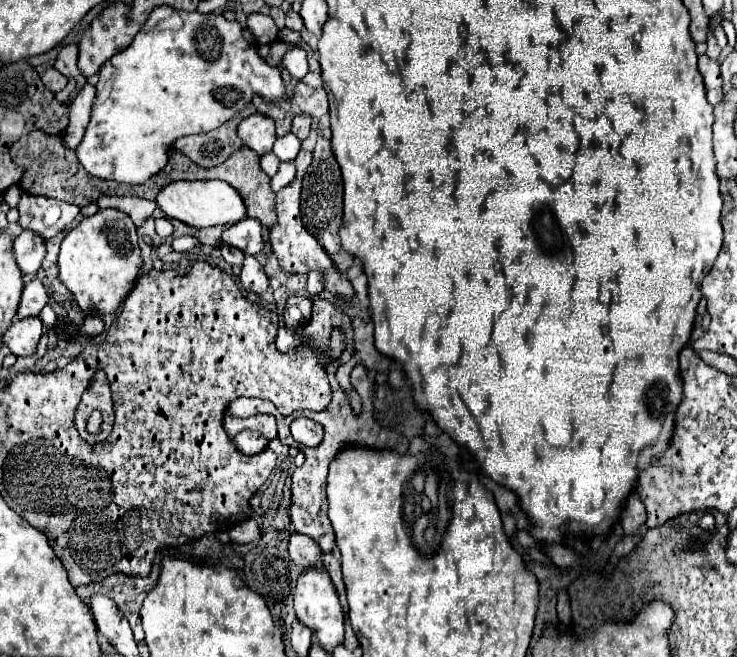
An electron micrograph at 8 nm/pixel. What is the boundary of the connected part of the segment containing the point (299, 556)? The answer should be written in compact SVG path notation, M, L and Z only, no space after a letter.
M293 532L289 538L289 556L297 566L315 566L321 550L313 538Z

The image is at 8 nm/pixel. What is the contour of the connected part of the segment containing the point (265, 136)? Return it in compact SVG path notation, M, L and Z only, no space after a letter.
M259 112L243 118L239 128L237 128L237 134L259 156L271 152L273 150L273 142L277 138L275 136L275 122L273 122L273 118L263 116Z

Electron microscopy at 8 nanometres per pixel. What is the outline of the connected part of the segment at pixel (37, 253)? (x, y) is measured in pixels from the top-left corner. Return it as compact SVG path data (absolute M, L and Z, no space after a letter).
M23 230L15 238L15 258L23 274L35 274L45 258L45 240L33 230Z

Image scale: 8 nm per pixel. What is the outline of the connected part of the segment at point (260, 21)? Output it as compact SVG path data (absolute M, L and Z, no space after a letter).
M249 14L247 16L247 28L255 36L257 44L271 44L279 36L279 28L275 26L271 16L265 14Z

